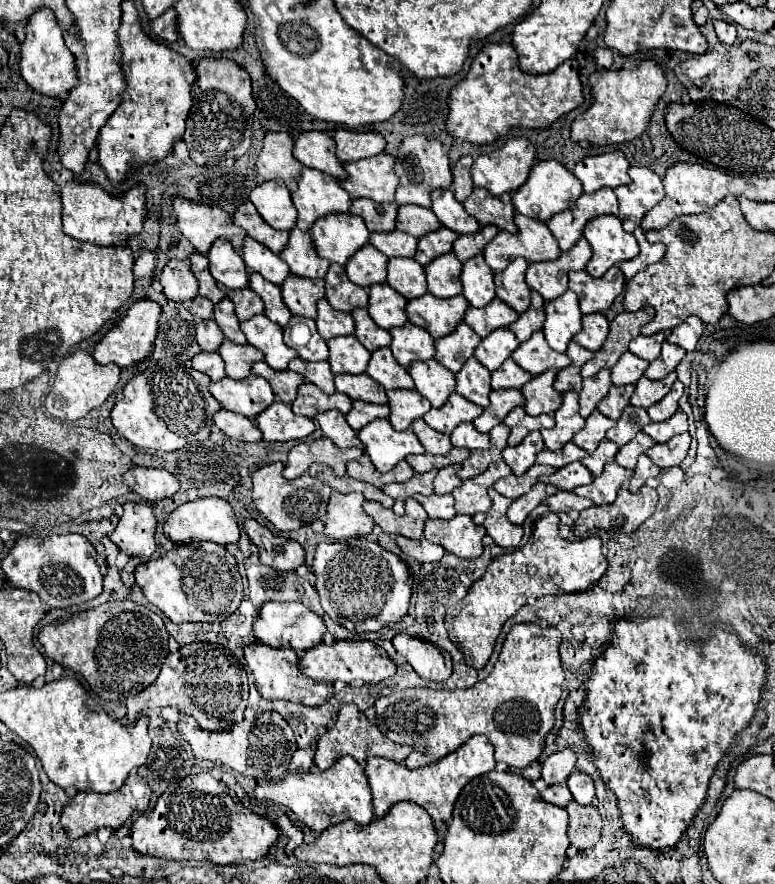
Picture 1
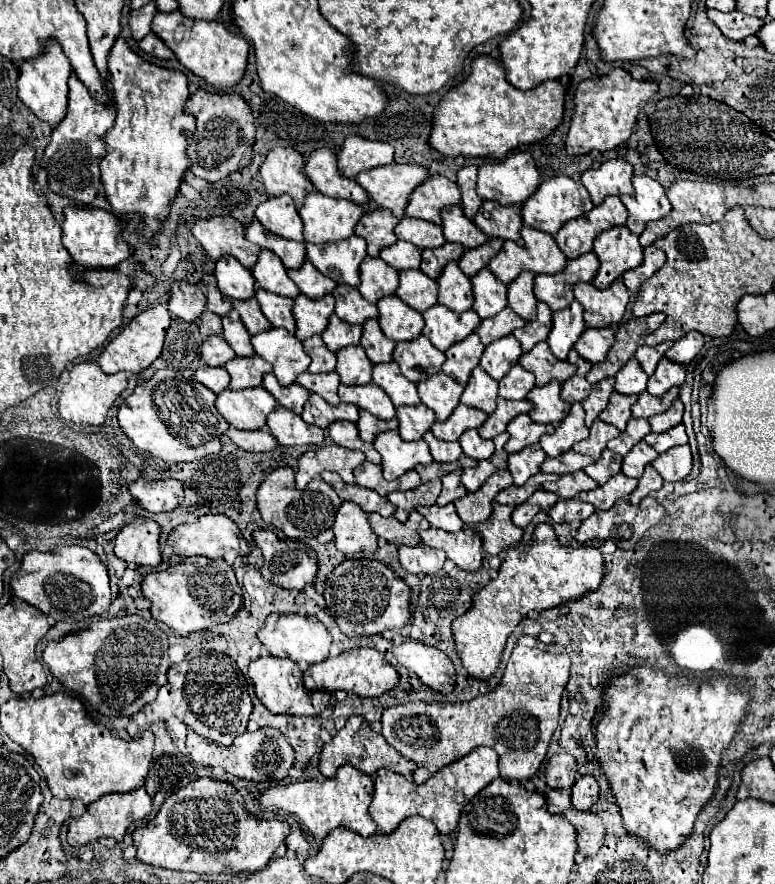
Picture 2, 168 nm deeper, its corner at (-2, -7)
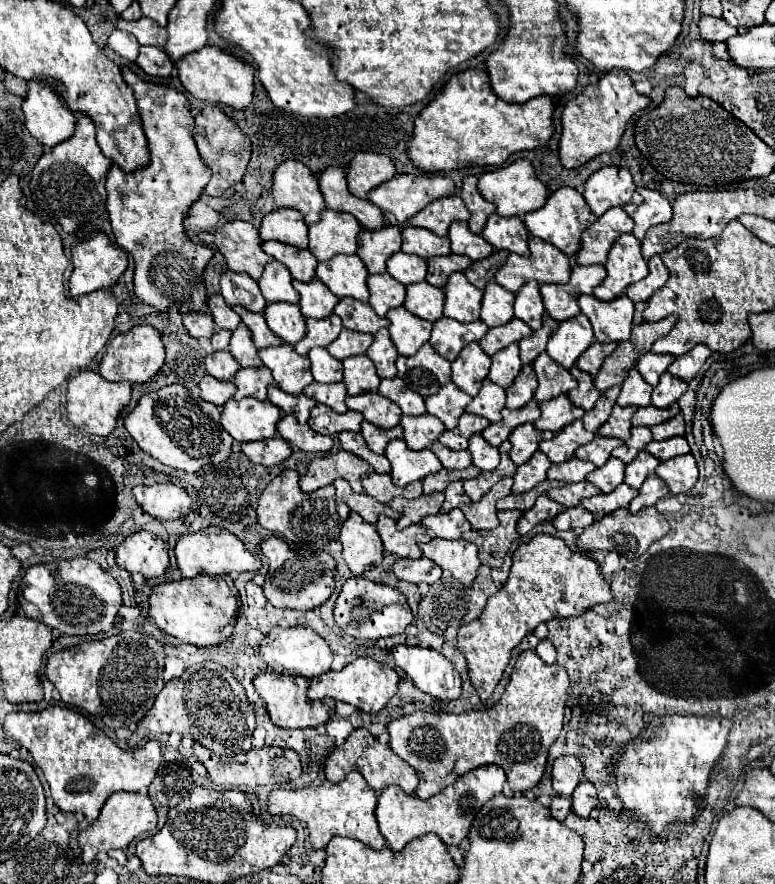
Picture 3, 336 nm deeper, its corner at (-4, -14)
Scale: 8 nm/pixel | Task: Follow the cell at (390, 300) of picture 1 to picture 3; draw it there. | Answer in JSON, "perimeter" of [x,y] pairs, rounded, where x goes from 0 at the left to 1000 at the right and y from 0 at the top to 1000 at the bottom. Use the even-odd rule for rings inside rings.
{"perimeter":[[[510,347],[499,354],[502,361],[502,377],[515,399],[535,402],[546,388],[554,386],[556,365],[548,361],[535,359],[523,347]]]}

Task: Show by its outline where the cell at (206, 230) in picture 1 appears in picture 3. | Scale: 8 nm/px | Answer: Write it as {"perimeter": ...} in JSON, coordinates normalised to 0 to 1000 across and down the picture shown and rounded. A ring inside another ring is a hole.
{"perimeter":[[[298,250],[283,259],[254,266],[257,273],[272,282],[285,284],[298,307],[319,309],[329,318],[337,313],[339,302],[352,291],[339,286],[334,261],[316,250]]]}

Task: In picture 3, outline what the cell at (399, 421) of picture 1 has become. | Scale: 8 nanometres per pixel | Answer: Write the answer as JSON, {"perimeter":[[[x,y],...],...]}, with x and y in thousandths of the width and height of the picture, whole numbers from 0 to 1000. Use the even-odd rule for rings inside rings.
{"perimeter":[[[548,467],[543,472],[520,472],[517,481],[523,485],[520,497],[523,497],[525,506],[535,508],[535,510],[556,506],[556,501],[564,499],[564,494],[574,488],[574,481],[554,467]]]}

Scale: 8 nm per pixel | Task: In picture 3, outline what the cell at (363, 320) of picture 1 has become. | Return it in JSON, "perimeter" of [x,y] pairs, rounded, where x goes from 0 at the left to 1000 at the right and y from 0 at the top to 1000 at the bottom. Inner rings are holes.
{"perimeter":[[[489,372],[481,379],[481,388],[474,395],[474,404],[484,411],[486,424],[489,426],[510,426],[512,424],[512,415],[510,415],[510,406],[512,406],[512,395],[502,381],[499,372]]]}

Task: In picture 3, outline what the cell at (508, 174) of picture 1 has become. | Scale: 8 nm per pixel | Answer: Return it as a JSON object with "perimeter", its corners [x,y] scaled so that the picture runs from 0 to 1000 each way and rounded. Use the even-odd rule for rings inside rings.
{"perimeter":[[[667,180],[654,189],[639,191],[639,193],[626,193],[618,198],[618,218],[623,221],[626,227],[636,230],[641,234],[641,241],[646,245],[675,245],[677,241],[693,239],[703,232],[706,227],[706,214],[703,209],[690,200],[688,187],[680,180]]]}

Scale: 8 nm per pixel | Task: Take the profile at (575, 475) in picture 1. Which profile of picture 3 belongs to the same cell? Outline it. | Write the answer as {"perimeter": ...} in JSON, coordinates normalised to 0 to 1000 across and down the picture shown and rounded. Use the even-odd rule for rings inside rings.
{"perimeter":[[[747,544],[747,546],[737,546],[737,549],[726,549],[726,551],[721,551],[721,553],[706,555],[706,560],[708,560],[714,567],[724,569],[726,574],[742,574],[742,571],[747,571],[750,564],[765,562],[765,560],[773,560],[773,558],[775,558],[773,551],[763,549],[760,544]]]}

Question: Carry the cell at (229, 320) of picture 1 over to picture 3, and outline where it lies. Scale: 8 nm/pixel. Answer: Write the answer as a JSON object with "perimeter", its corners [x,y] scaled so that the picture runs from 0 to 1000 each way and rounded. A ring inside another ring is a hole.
{"perimeter":[[[308,365],[308,370],[301,374],[295,397],[308,408],[311,415],[337,415],[339,413],[332,402],[332,395],[326,390],[324,374],[319,372],[316,365]]]}

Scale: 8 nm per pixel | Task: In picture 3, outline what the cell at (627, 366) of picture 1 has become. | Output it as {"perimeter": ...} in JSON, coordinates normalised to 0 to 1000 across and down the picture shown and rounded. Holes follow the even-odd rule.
{"perimeter":[[[817,415],[806,429],[806,433],[801,436],[801,445],[796,449],[796,458],[819,458],[819,460],[830,460],[840,456],[840,442],[843,438],[832,433],[832,429],[825,424],[825,420]]]}

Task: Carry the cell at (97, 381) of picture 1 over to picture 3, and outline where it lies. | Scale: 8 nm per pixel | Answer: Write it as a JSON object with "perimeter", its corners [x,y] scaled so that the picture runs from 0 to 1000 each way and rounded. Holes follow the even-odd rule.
{"perimeter":[[[105,420],[97,426],[92,426],[86,433],[86,474],[97,483],[102,483],[117,492],[141,492],[148,485],[151,469],[166,456],[166,451],[169,451],[166,431],[143,433],[123,420]]]}

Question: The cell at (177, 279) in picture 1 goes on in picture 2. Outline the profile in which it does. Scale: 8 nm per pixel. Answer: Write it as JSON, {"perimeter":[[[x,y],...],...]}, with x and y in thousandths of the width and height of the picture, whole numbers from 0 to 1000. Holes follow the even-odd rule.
{"perimeter":[[[226,319],[221,326],[218,353],[239,364],[252,364],[265,351],[267,337],[257,324],[246,319]]]}

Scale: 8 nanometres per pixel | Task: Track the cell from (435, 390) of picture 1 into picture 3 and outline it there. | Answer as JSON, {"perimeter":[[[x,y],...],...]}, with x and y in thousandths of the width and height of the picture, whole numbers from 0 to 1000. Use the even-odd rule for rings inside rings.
{"perimeter":[[[577,433],[566,440],[566,445],[548,449],[551,467],[566,472],[577,485],[585,485],[590,481],[590,474],[597,469],[605,456],[608,456],[608,449],[592,438],[587,438],[585,433]]]}

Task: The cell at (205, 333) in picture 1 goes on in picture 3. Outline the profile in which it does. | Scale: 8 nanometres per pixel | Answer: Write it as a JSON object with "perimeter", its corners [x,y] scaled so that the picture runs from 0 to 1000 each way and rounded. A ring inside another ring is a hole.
{"perimeter":[[[277,397],[265,404],[267,422],[285,431],[298,431],[298,426],[311,417],[311,413],[303,408],[303,404],[295,397]]]}

